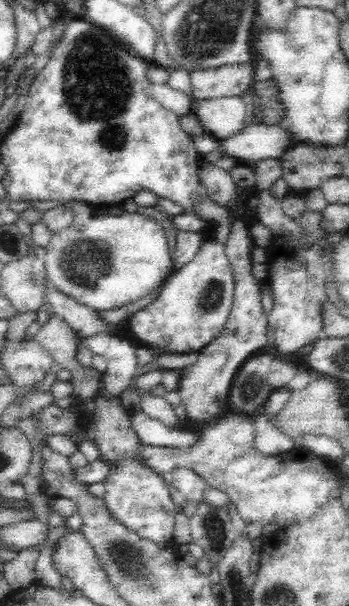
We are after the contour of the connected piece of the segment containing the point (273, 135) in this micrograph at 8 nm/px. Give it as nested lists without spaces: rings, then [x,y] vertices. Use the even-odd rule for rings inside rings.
[[[252,122],[250,125],[245,125],[240,128],[236,133],[224,139],[217,139],[210,135],[195,136],[193,137],[194,145],[197,153],[203,156],[205,153],[212,152],[213,150],[219,150],[225,156],[229,156],[242,161],[243,163],[250,165],[261,158],[280,158],[283,152],[290,147],[286,142],[286,136],[284,132],[275,125],[261,124]]]

